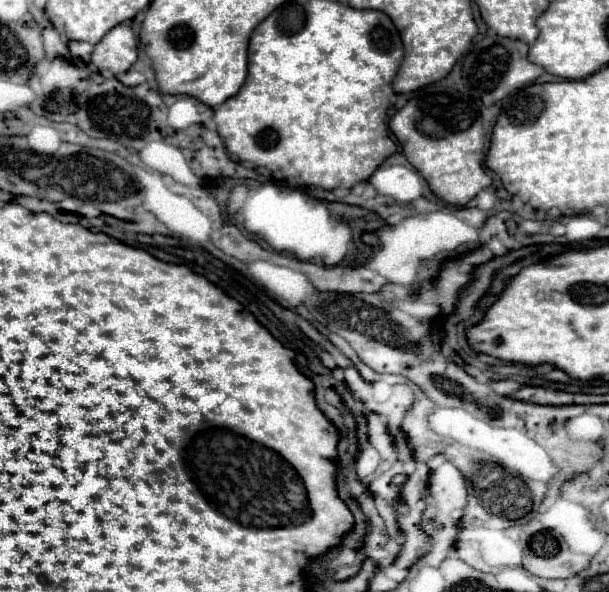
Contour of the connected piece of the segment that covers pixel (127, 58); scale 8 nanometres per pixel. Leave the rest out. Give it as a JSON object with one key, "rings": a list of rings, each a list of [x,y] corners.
{"rings":[[[128,24],[114,26],[92,52],[92,64],[98,70],[110,70],[114,76],[126,72],[136,62],[136,38]]]}

